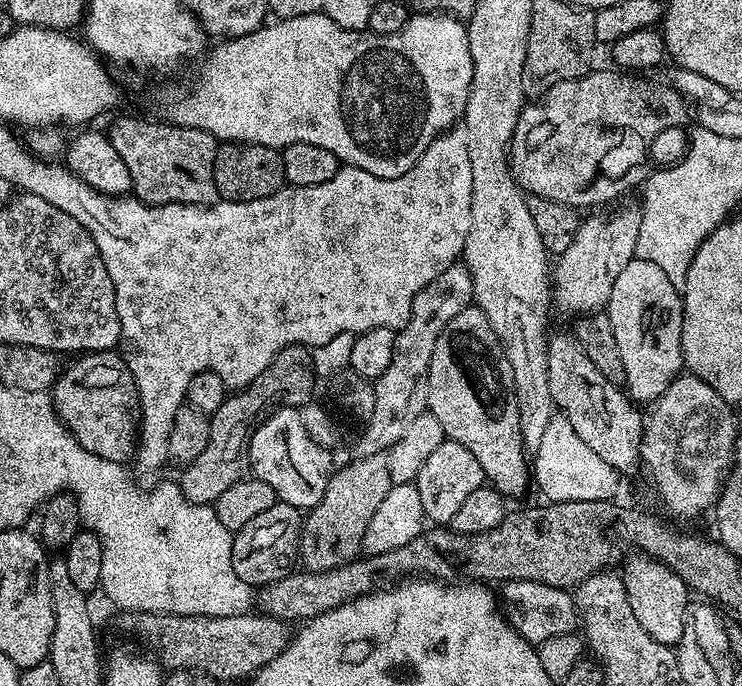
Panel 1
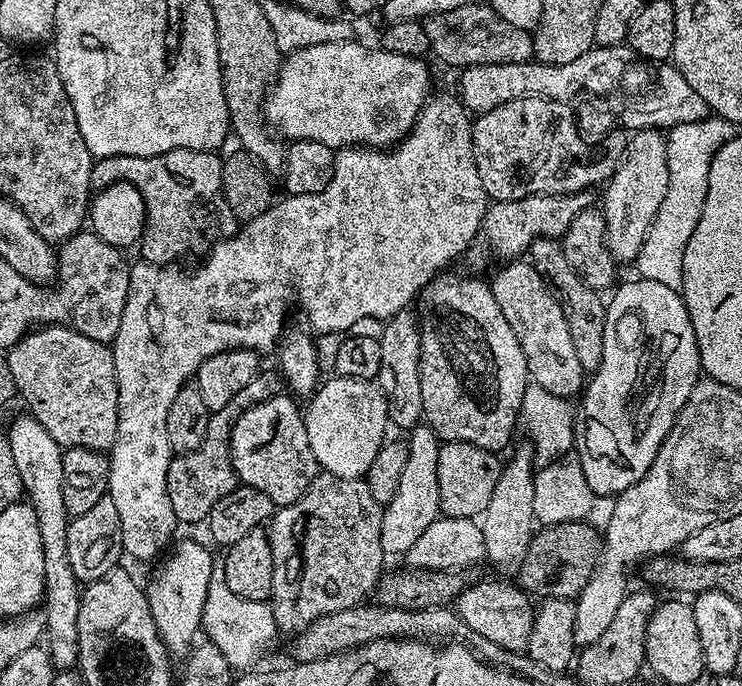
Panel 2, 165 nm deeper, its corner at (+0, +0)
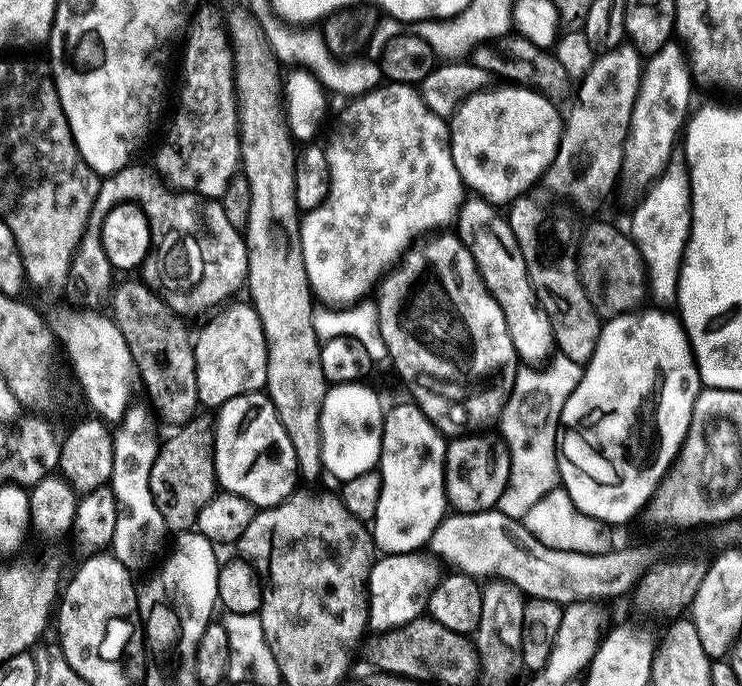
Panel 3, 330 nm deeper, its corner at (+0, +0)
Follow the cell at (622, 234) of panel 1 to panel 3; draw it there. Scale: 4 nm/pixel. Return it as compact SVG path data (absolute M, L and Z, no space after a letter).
M679 43L664 44L662 50L647 57L644 77L640 80L638 98L628 127L628 137L624 143L623 183L644 190L664 173L668 159L677 151L678 137L683 133L693 107L692 84L694 77L688 63L688 54Z

